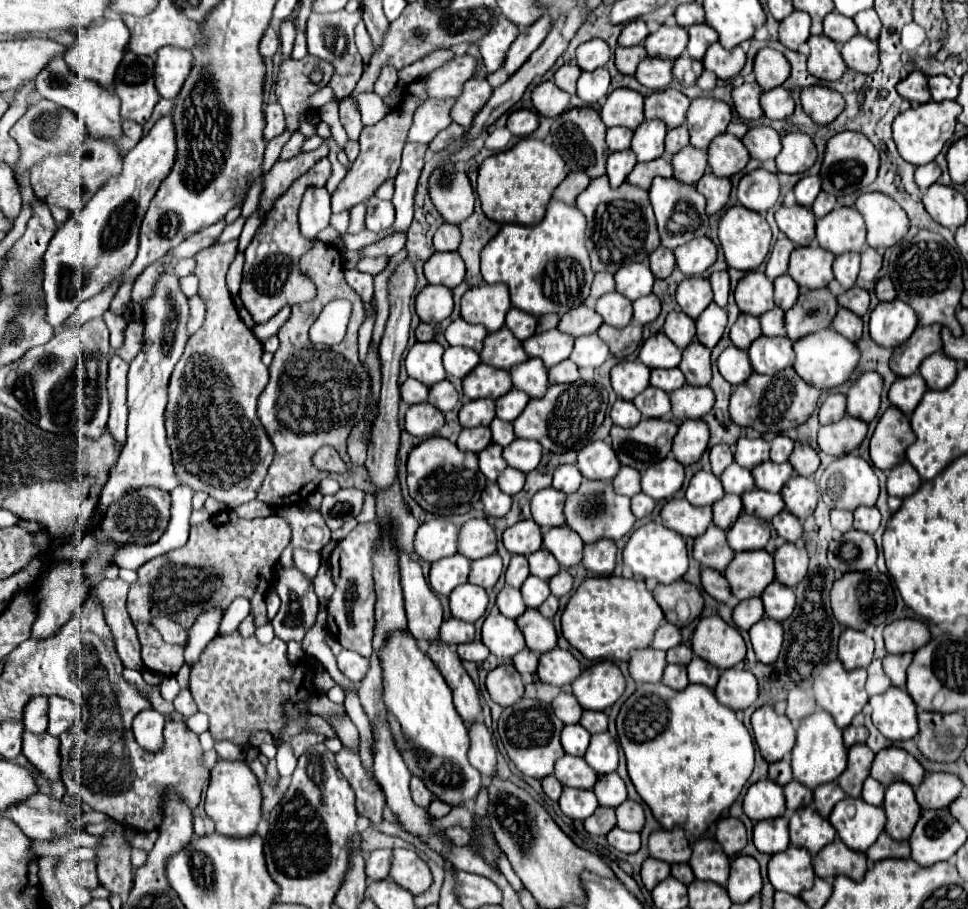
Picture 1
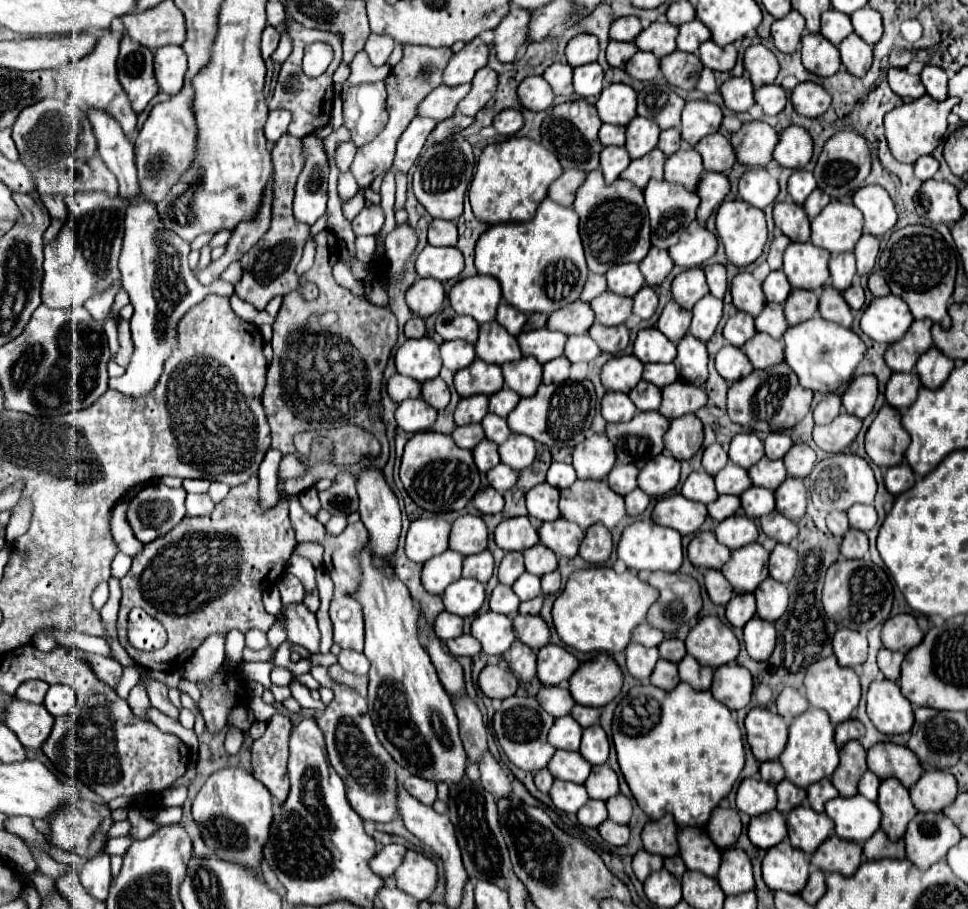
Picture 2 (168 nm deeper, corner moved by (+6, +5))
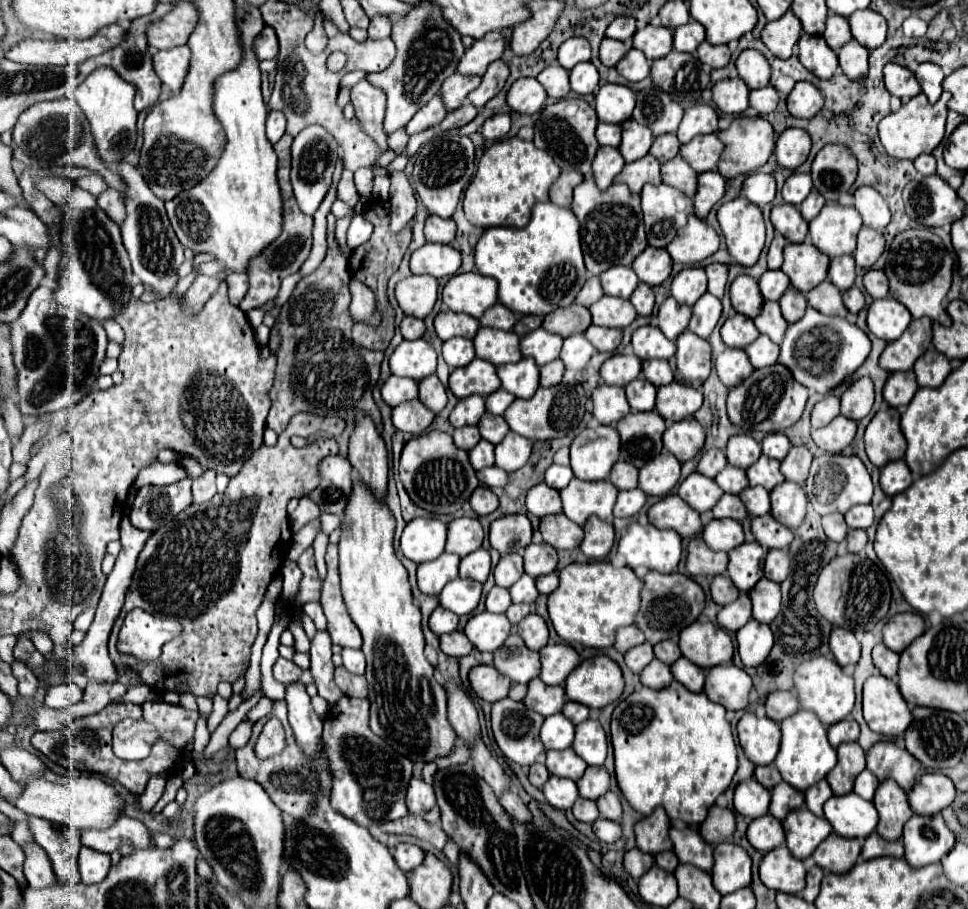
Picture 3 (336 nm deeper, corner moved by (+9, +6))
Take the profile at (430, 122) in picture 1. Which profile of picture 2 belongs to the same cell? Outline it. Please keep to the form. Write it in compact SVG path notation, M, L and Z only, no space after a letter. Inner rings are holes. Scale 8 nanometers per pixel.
M440 85L436 87L420 105L418 115L424 117L434 117L438 121L448 119L450 115L456 113L456 105L468 95L468 91L472 89L472 85L458 85L458 87L448 87L448 85Z

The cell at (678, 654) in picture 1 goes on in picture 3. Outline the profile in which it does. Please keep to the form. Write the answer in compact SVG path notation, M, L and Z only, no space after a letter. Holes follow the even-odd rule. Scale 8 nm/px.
M661 640L661 642L655 644L655 656L665 664L673 664L675 660L681 658L681 650L679 650L679 646L675 642Z

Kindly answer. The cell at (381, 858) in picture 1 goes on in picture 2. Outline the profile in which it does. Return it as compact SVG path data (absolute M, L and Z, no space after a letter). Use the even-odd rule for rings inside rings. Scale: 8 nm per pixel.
M386 845L382 847L376 857L370 861L372 871L378 873L380 877L392 877L396 867L400 867L400 863L404 861L404 851L408 851L404 845Z

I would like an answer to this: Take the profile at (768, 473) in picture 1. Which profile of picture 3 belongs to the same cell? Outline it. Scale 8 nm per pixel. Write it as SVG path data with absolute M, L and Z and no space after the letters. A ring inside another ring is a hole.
M761 456L753 466L747 468L749 486L763 486L765 490L773 490L773 486L785 482L785 476L779 470L779 462L767 456Z

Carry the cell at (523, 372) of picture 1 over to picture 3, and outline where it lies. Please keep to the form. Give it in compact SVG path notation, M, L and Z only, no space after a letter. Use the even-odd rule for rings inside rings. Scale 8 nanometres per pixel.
M521 358L515 364L503 364L497 368L501 386L517 398L531 398L539 388L539 368L533 358Z

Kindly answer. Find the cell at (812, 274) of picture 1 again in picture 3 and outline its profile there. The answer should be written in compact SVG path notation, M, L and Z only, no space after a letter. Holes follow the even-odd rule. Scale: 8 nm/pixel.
M811 242L787 244L783 256L785 262L781 270L789 276L791 284L803 294L813 290L817 284L821 284L827 278L829 256L817 250Z

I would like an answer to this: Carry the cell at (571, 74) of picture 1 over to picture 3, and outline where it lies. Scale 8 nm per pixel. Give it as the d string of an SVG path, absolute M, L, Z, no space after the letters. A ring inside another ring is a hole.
M561 64L547 66L537 76L537 80L543 84L543 88L547 90L547 96L551 96L551 98L563 98L571 90L569 88L569 72Z

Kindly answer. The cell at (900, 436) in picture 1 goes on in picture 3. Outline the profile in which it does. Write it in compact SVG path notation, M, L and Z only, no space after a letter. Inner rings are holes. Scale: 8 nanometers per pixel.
M885 406L881 408L865 430L865 448L869 460L883 468L891 460L899 460L905 456L905 436L899 426L899 410Z

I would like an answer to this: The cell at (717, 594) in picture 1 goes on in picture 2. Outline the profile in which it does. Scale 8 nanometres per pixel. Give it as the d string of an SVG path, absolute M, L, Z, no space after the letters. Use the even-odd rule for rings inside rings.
M710 569L706 571L706 577L704 577L704 583L706 583L706 591L712 599L712 603L716 605L726 605L730 599L732 599L732 587L730 583L724 579L724 575L716 569Z

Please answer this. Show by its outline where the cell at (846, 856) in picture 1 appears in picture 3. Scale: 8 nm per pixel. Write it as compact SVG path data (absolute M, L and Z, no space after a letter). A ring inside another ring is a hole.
M829 834L817 850L811 854L813 862L829 872L849 872L861 854L861 842L857 838L841 838L839 834Z

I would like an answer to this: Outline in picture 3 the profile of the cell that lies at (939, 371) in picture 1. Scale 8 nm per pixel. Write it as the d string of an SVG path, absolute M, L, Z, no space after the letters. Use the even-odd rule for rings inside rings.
M929 348L915 362L915 376L917 376L919 386L937 388L937 386L941 386L941 382L945 382L949 372L951 372L949 360L941 352L937 352L935 348Z

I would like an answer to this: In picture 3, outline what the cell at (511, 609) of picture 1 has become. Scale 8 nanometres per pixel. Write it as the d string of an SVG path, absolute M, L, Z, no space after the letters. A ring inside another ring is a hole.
M493 586L491 592L487 594L487 610L489 612L507 612L507 608L513 604L509 590L501 588L501 586Z

